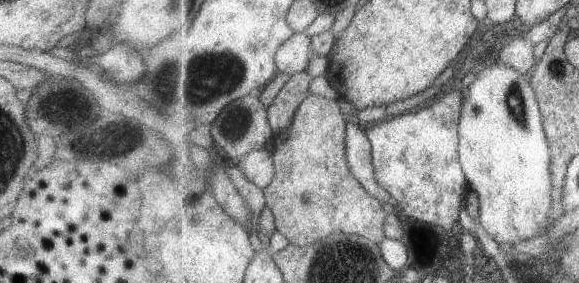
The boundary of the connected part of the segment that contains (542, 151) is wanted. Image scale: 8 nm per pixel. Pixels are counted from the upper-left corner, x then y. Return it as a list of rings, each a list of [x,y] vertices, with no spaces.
[[[497,58],[476,65],[482,71],[468,86],[460,116],[460,161],[467,176],[468,189],[480,196],[477,222],[498,244],[514,245],[545,236],[549,227],[554,225],[554,222],[549,224],[549,214],[553,214],[552,150],[532,77],[499,64]]]

